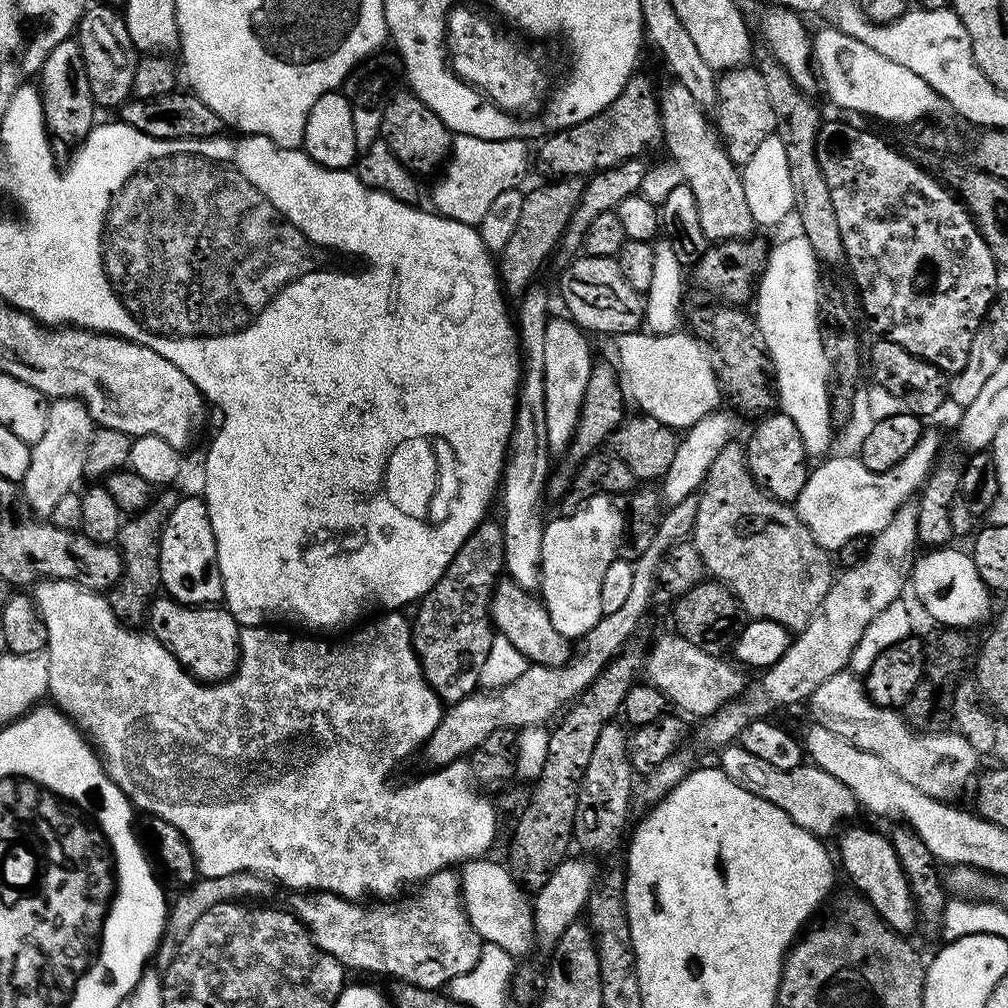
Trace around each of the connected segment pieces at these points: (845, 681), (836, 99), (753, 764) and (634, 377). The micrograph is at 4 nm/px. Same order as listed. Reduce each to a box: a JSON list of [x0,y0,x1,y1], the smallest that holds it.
[[806,671,982,801],[812,26,942,124],[719,742,858,838],[615,330,722,430]]

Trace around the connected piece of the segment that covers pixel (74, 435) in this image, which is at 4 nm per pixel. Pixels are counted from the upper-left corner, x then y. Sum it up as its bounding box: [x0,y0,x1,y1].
[22,398,94,517]

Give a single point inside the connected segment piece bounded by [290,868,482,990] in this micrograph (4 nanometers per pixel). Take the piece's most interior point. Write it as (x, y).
(428, 940)

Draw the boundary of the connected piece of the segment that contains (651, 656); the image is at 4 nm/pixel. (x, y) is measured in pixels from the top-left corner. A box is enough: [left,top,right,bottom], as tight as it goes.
[642,630,745,718]

